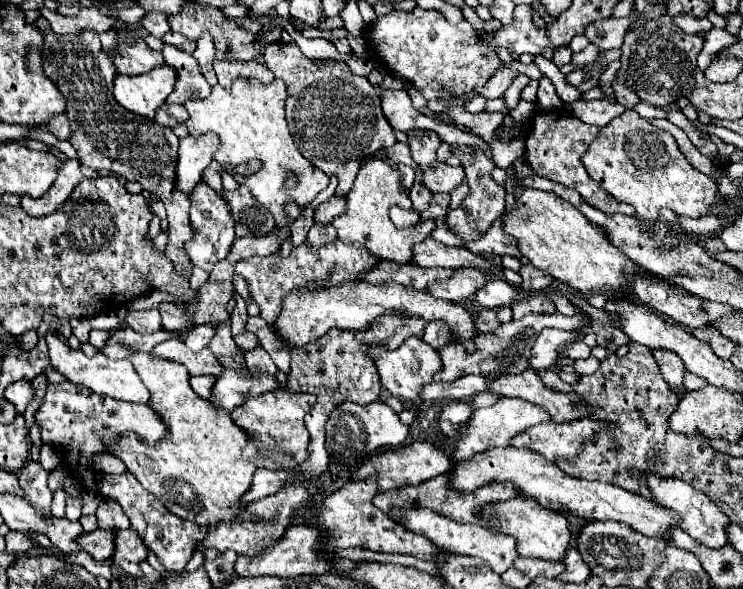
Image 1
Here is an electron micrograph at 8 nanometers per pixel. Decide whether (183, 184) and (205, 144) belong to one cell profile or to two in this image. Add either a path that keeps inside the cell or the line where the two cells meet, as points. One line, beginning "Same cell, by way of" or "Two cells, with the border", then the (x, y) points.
Same cell, by way of (191, 161)

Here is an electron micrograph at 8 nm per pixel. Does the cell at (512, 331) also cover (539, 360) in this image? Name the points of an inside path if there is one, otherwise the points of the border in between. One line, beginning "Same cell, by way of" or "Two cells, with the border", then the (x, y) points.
Two cells, with the border (530, 356), (532, 349), (535, 345), (535, 340), (538, 338), (538, 335), (542, 332), (542, 329), (558, 328), (563, 330), (582, 331)

